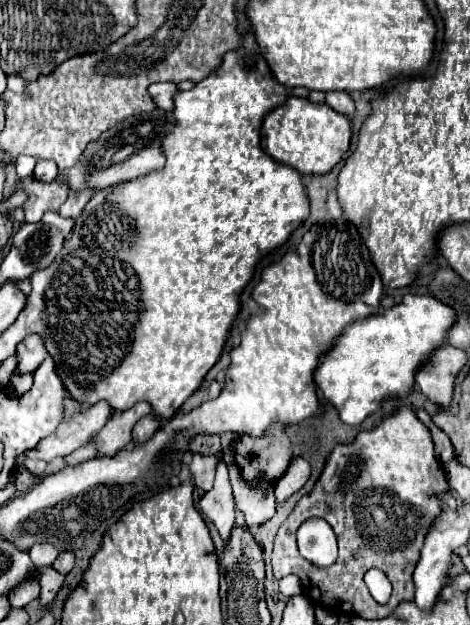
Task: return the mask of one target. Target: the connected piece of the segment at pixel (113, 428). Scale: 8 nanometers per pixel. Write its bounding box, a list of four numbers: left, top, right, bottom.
[93,401,153,455]

